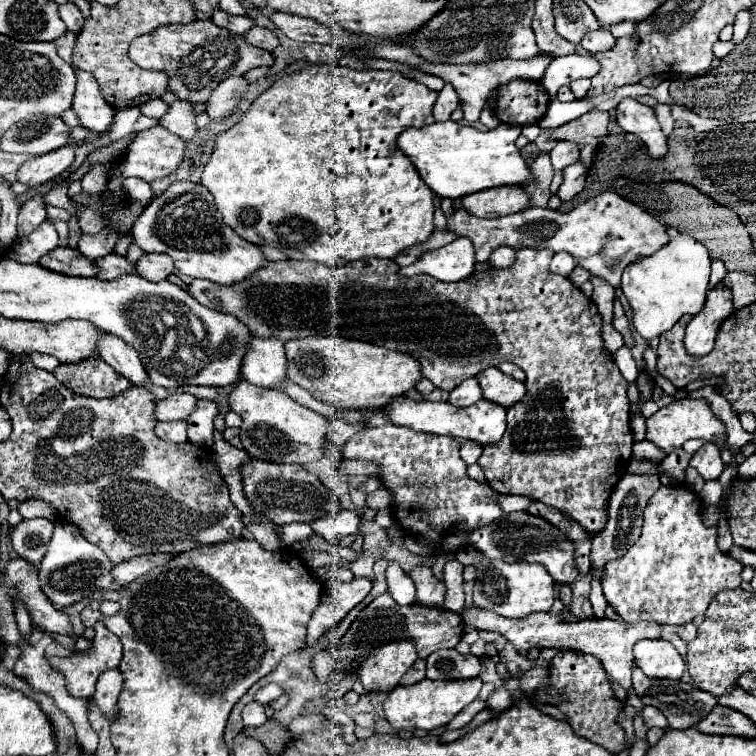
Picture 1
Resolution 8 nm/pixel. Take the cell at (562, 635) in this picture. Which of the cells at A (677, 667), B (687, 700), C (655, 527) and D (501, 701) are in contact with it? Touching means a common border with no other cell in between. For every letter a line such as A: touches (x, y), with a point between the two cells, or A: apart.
A: touches (636, 643)
B: touches (631, 675)
C: touches (641, 620)
D: apart

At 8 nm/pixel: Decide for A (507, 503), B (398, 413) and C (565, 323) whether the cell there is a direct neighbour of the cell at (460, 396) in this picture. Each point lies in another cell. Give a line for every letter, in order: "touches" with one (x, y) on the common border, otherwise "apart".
A: apart
B: touches (464, 406)
C: touches (462, 381)

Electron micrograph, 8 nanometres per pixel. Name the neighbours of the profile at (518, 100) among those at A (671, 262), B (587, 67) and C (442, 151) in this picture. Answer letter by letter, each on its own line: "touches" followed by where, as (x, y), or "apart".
A: apart
B: touches (545, 91)
C: touches (511, 124)

